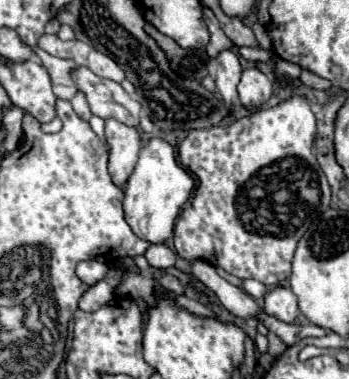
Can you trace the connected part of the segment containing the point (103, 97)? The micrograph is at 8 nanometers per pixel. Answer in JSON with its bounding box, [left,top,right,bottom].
[73,68,141,128]

